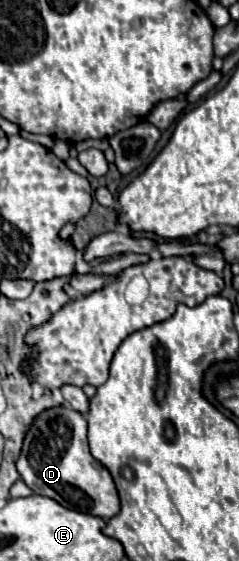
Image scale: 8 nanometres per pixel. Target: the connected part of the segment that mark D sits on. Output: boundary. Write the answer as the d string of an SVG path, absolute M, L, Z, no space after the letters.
M66 405L44 409L32 421L16 469L34 493L46 495L68 509L102 519L110 519L120 511L120 499L110 471L90 455L86 417Z

